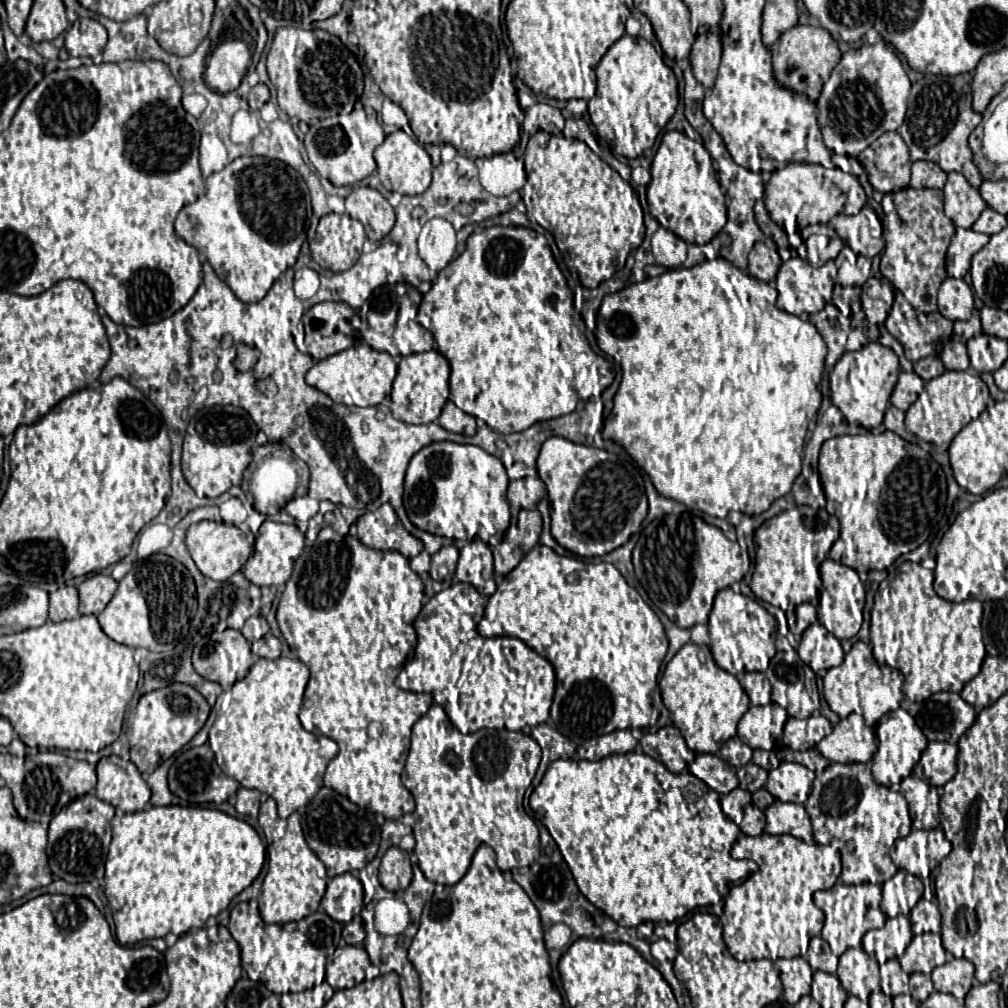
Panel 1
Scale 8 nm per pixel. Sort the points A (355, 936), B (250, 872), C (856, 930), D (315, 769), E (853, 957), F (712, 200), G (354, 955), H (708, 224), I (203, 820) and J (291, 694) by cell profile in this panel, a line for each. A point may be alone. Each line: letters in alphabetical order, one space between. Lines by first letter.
A
B I
C
D J
E
F H
G

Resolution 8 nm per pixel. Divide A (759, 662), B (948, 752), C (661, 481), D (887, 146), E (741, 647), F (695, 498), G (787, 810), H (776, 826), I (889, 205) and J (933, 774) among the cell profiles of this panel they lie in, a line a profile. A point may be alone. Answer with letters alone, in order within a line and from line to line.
A E
B J
C F
D
G H
I

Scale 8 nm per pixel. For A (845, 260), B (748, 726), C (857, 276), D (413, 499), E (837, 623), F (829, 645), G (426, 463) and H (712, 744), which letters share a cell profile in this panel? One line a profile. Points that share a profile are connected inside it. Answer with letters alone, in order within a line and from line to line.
A C
B
D G
E
F
H

